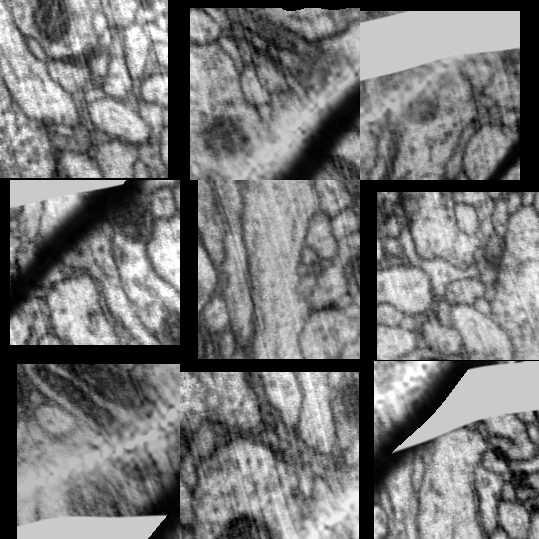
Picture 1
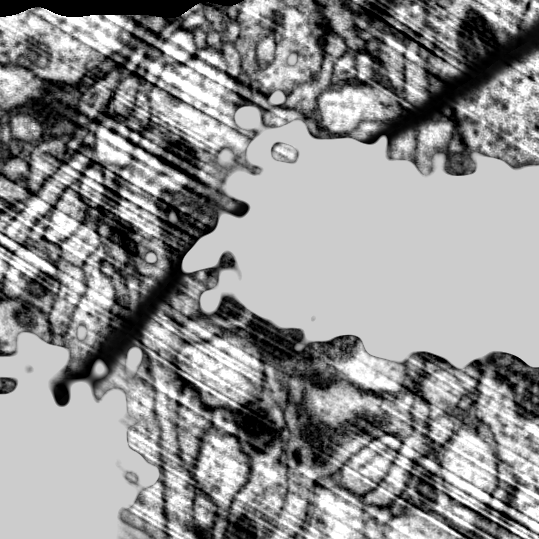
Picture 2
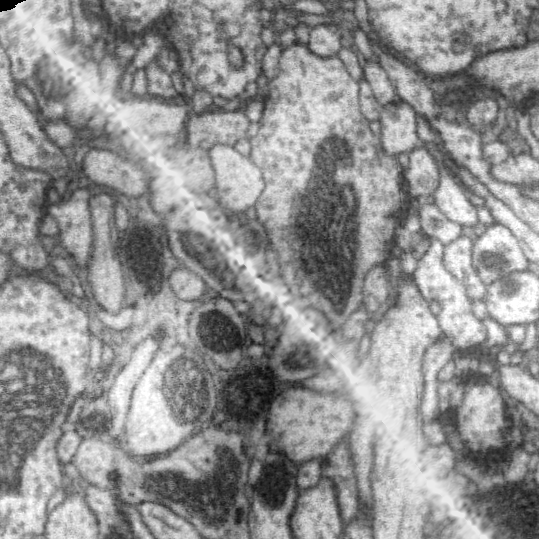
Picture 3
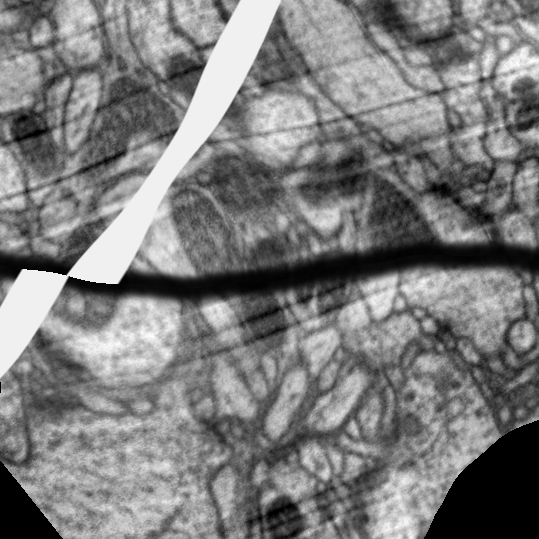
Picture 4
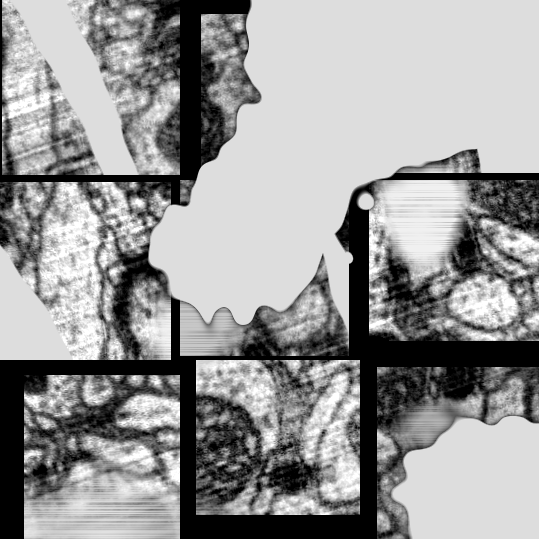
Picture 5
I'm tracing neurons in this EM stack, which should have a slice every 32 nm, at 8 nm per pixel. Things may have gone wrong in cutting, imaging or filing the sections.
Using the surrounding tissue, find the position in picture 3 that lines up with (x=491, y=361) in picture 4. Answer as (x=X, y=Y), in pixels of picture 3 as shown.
(x=285, y=39)

